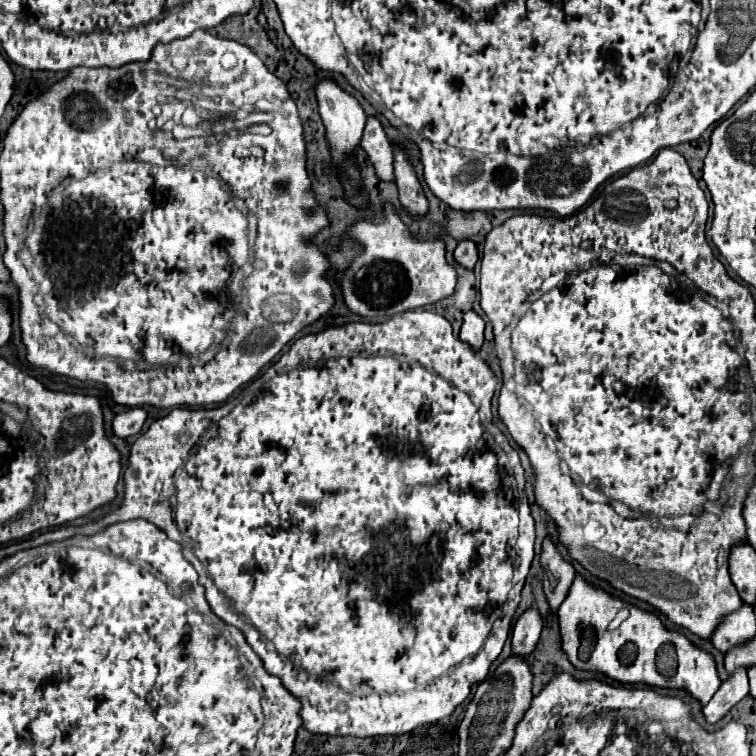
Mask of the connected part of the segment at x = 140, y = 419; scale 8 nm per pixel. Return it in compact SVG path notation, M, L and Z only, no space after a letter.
M136 407L136 409L128 409L120 415L114 417L112 421L112 431L116 437L132 437L132 435L138 435L142 425L146 421L146 411Z

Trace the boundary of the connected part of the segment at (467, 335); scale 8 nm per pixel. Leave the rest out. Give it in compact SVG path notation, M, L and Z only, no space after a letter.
M468 311L464 315L464 323L462 323L458 337L466 345L472 345L472 349L476 349L476 353L478 353L482 343L484 343L484 321L482 321L482 317L476 315L474 311Z

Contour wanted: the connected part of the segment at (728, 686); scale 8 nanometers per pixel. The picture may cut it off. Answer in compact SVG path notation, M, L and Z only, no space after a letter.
M738 669L734 675L730 675L728 681L724 681L720 685L720 689L716 691L716 695L702 709L706 721L710 725L716 725L746 695L748 695L748 677L746 677L746 671L744 669Z

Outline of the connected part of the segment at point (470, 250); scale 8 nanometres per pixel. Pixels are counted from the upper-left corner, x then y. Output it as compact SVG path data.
M460 241L454 251L454 259L456 259L456 263L460 263L466 269L474 269L474 265L478 261L476 245L472 241Z

